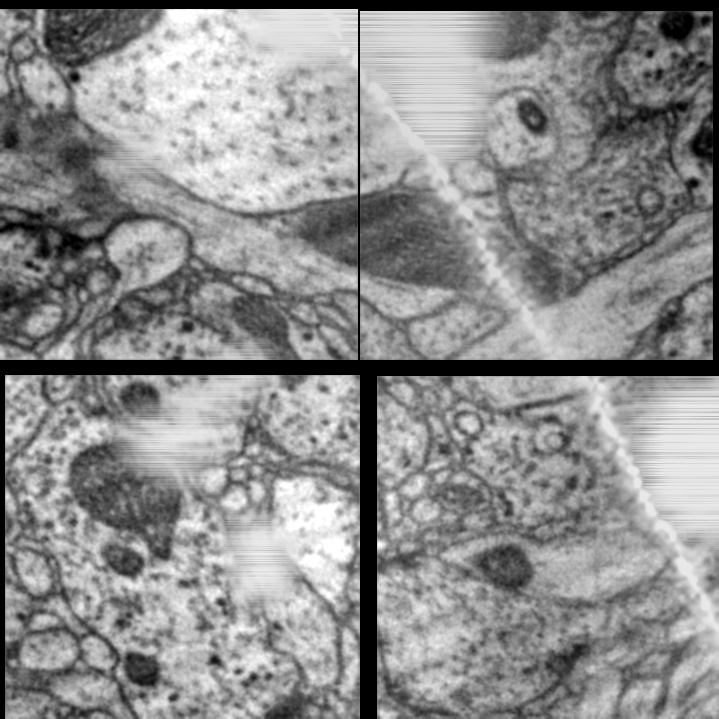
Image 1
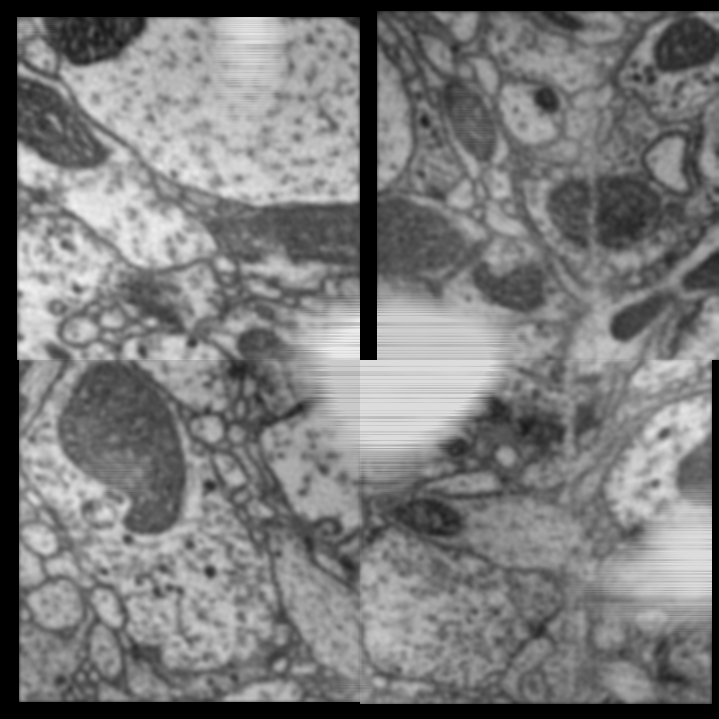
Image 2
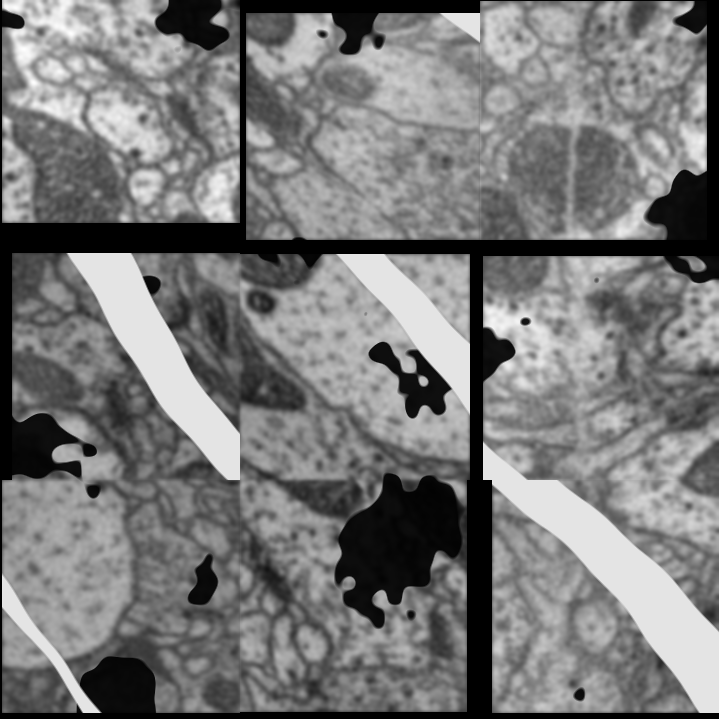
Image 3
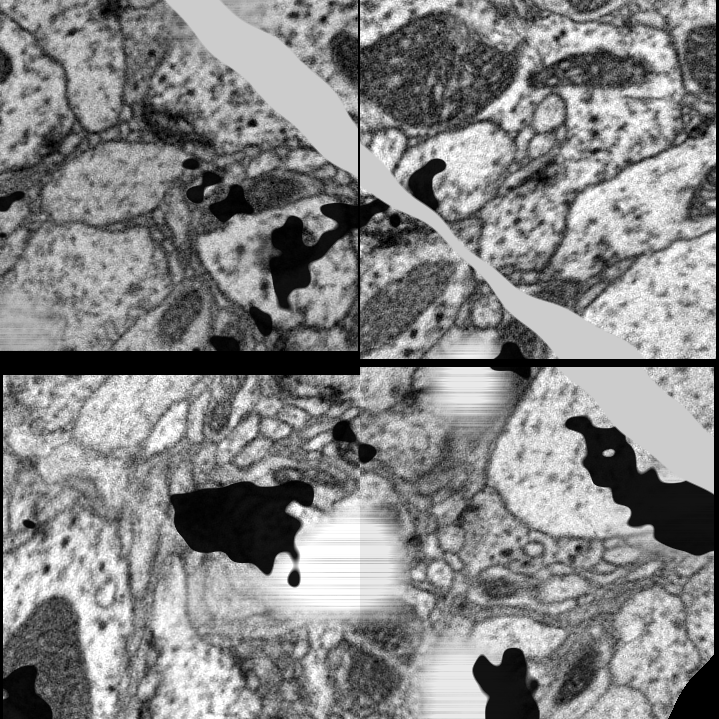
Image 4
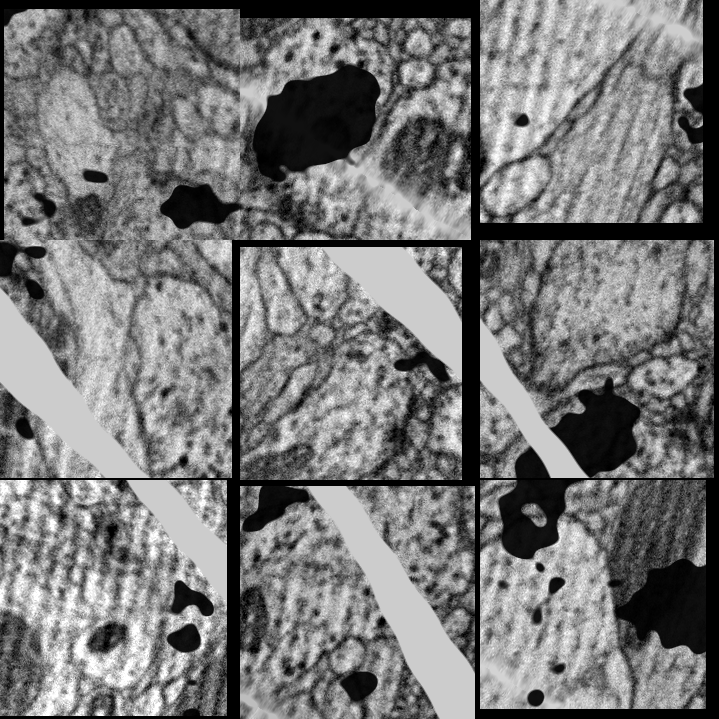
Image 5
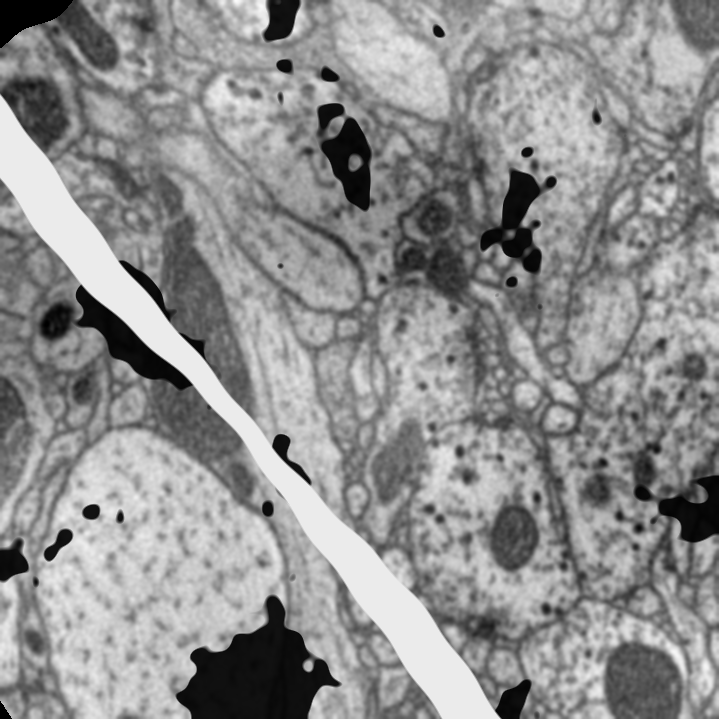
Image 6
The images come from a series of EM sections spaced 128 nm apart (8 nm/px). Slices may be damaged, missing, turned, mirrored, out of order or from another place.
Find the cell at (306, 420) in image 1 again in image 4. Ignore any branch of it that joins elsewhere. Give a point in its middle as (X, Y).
(412, 286)

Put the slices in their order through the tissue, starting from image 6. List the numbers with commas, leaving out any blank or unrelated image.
6, 5, 1, 2, 4, 3

